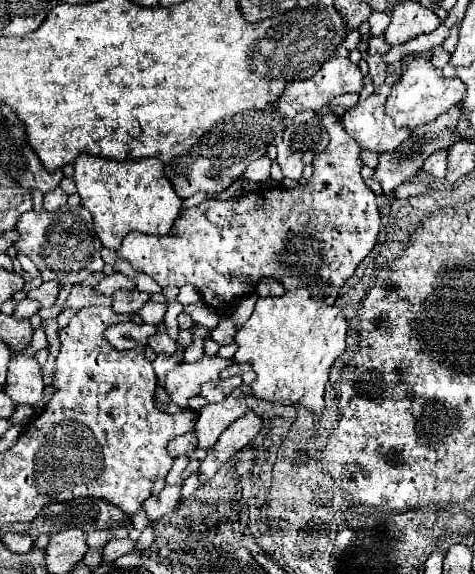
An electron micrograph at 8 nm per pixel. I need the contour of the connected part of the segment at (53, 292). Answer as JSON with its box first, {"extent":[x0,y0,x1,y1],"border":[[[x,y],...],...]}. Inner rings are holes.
{"extent":[29,280,59,308],"border":[[[51,280],[51,282],[43,282],[39,288],[31,290],[31,292],[29,292],[29,298],[39,300],[39,302],[41,302],[41,306],[43,306],[43,308],[47,308],[47,306],[53,306],[53,302],[55,302],[57,294],[59,294],[59,282]]]}

